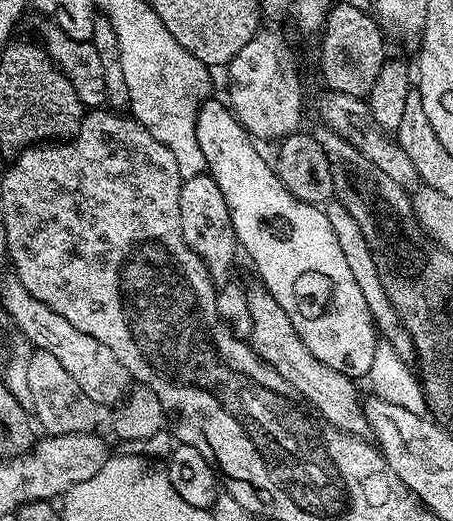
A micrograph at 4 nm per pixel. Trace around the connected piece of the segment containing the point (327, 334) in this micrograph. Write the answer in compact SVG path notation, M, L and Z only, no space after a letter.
M213 101L202 102L201 109L197 111L195 136L199 136L208 173L213 175L215 184L219 184L223 200L227 200L240 249L249 253L261 277L258 278L260 285L266 286L271 296L279 300L279 308L287 312L287 320L291 320L311 356L315 356L315 360L323 360L323 364L335 368L335 372L343 372L348 378L364 379L371 368L371 360L375 360L379 335L367 308L367 300L363 300L363 291L359 289L359 284L355 284L355 276L351 276L351 268L339 248L339 240L335 240L331 220L327 220L320 205L299 200L281 183L270 159L268 162L257 151L258 143L241 127L236 113L224 101Z

